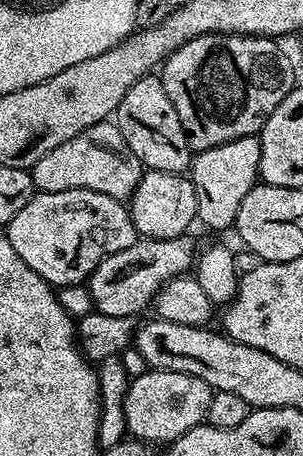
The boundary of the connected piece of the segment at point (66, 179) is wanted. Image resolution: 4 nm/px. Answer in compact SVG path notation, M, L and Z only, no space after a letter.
M106 120L79 132L79 136L71 136L67 144L51 148L47 156L43 156L31 167L31 173L34 187L42 194L90 190L103 192L103 196L111 196L117 202L125 202L132 198L143 167L139 156L127 148L127 140L123 140L123 132L119 132L116 121Z

